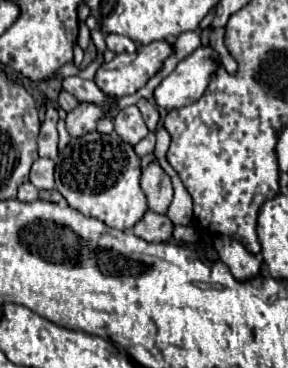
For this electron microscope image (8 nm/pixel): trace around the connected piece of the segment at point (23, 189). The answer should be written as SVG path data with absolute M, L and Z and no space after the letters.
M24 183L24 185L20 185L20 189L18 189L18 199L20 199L20 201L26 201L26 203L36 201L36 199L38 199L38 189L36 189L32 183Z

